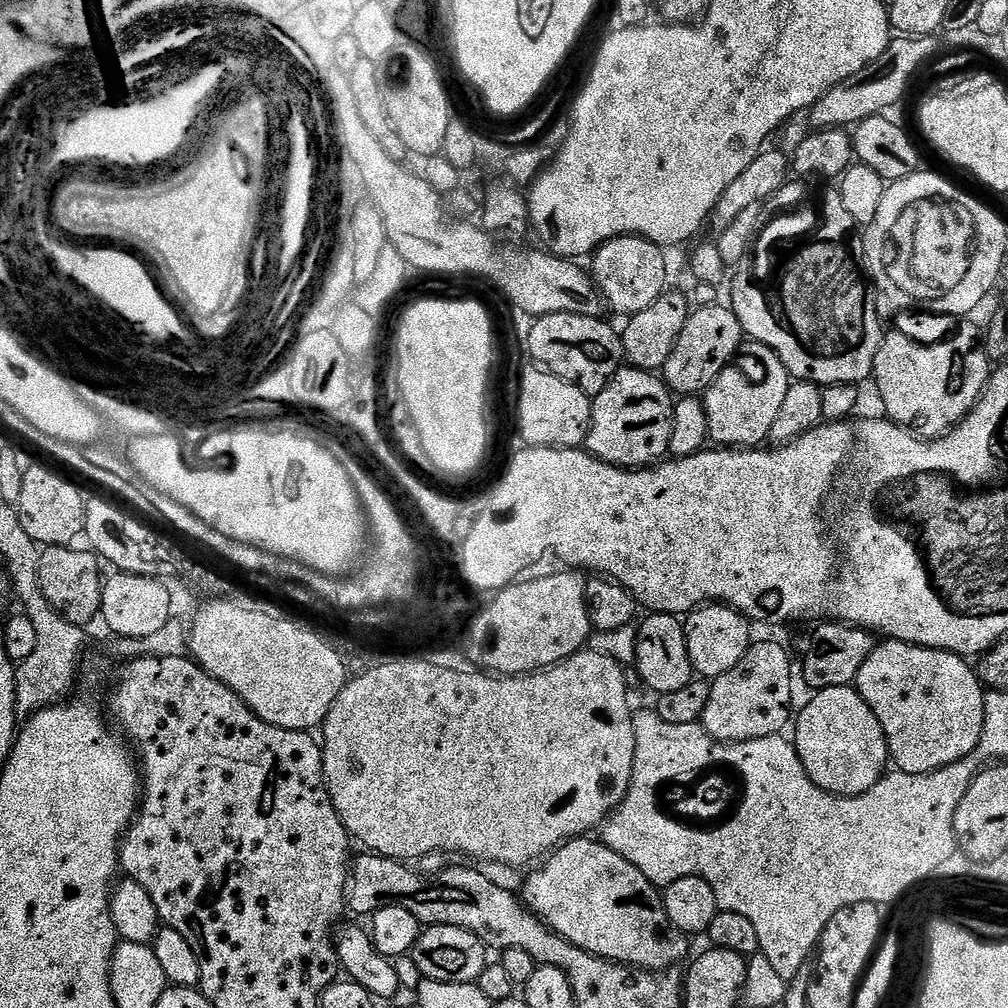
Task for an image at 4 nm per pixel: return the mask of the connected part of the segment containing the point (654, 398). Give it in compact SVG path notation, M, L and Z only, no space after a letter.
M622 366L592 400L592 421L586 448L596 459L613 464L615 468L650 468L669 455L670 434L674 434L674 396L668 385L659 375L643 372L641 368Z

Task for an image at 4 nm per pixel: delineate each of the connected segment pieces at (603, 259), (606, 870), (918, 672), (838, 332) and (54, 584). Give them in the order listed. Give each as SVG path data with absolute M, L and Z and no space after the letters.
M616 236L612 240L607 240L604 245L596 249L590 257L590 275L596 284L596 289L601 294L603 303L608 304L616 312L621 312L624 318L638 314L646 310L656 299L664 295L668 284L668 260L664 257L665 249L659 244L650 242L641 236Z
M577 838L569 840L566 844L561 844L559 848L555 849L555 851L539 865L541 868L538 869L537 872L530 873L528 881L524 884L524 892L522 891L522 899L525 905L546 927L557 932L559 936L564 940L570 941L574 946L578 946L590 954L599 956L601 960L614 960L618 964L627 964L630 968L642 968L650 972L662 972L675 969L677 967L676 963L688 952L689 937L685 935L685 933L672 927L670 918L666 914L666 906L664 905L661 889L657 887L657 885L652 884L650 878L646 878L646 874L642 874L642 870L638 870L638 866L626 862L626 858L622 858L622 854L614 854L614 850L610 850L599 839L592 839L593 838Z
M885 639L862 662L854 685L860 697L874 710L874 718L882 722L891 763L906 774L941 772L946 766L964 760L978 746L984 733L984 693L977 669L963 656L937 648L923 648L901 640Z
M836 190L826 193L824 204L817 208L784 212L767 224L768 221L759 229L747 258L735 269L736 277L735 272L731 277L730 307L738 318L745 337L774 350L793 381L805 380L821 386L863 385L863 380L867 381L874 370L874 360L882 339L882 327L880 328L880 316L876 313L876 300L872 297L873 289L862 271L864 237L861 225L850 218L846 205Z
M60 545L41 551L39 558L39 584L49 605L65 620L85 627L86 622L97 619L103 592L99 557L90 550L76 550L74 546Z

